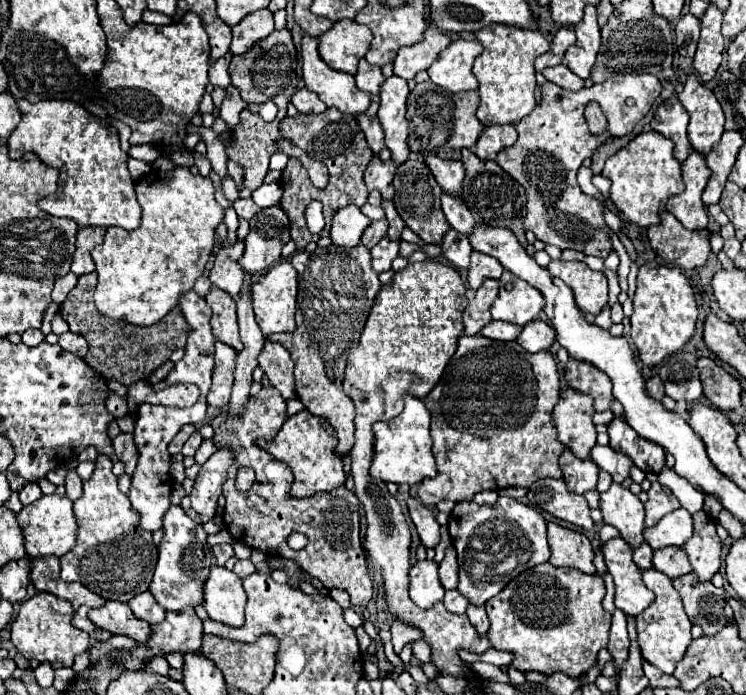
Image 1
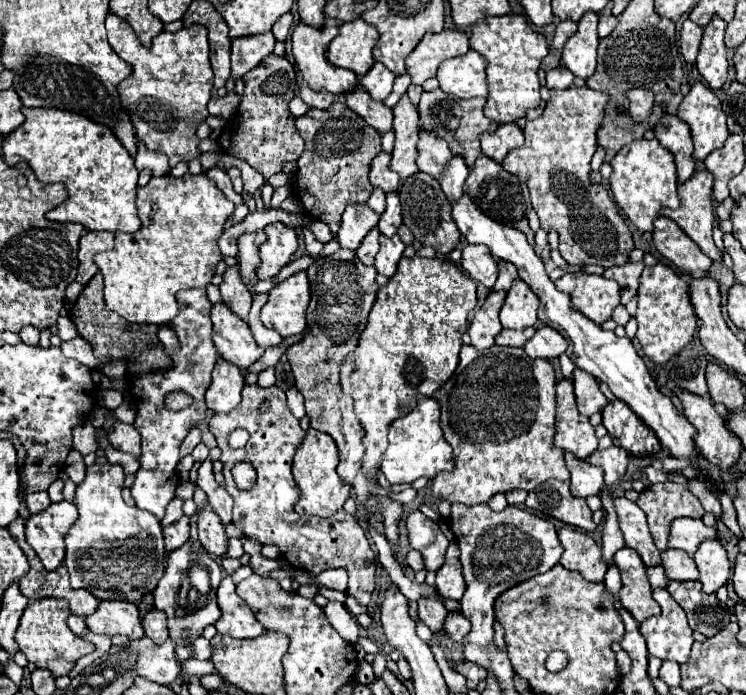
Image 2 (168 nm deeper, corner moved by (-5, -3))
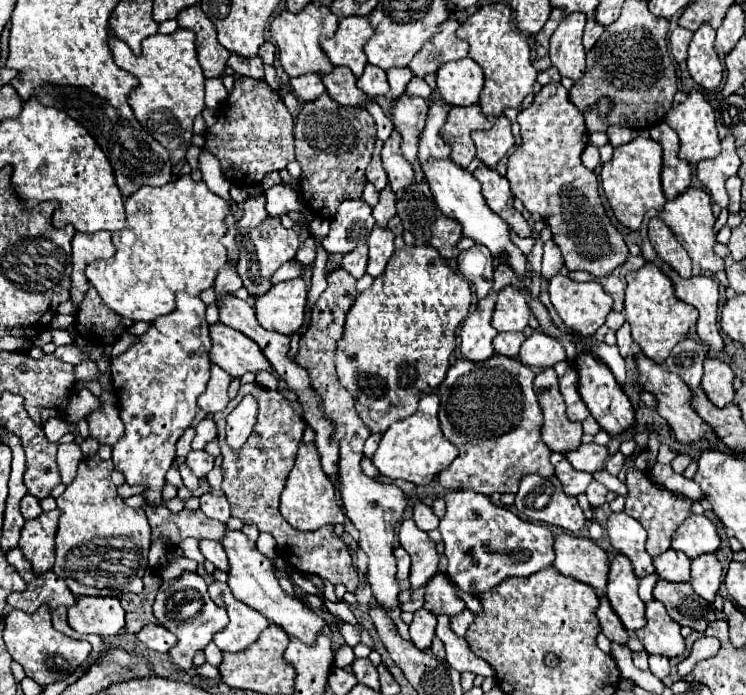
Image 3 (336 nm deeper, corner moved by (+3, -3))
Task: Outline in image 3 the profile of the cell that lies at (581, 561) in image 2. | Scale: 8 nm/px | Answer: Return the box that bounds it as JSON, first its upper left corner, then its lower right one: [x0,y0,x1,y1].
[554,532,608,590]

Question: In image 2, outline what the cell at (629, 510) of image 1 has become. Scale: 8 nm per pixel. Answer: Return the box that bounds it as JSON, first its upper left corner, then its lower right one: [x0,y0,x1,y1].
[614,498,660,566]

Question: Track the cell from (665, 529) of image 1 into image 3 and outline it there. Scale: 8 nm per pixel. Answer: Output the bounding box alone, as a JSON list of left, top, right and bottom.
[672,514,720,558]

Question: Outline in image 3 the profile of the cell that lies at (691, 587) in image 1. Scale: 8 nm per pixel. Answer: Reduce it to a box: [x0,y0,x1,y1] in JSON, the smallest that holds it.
[654,578,716,632]

